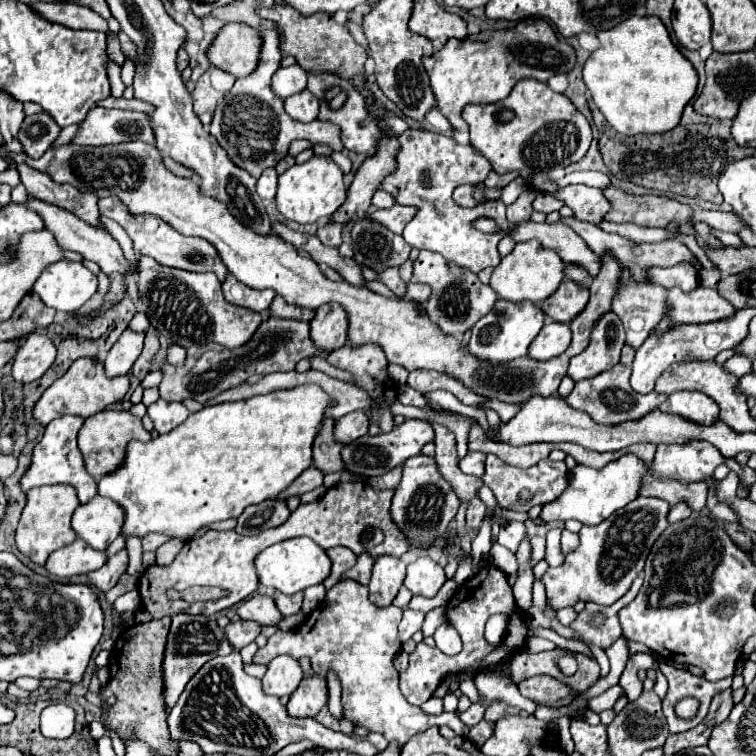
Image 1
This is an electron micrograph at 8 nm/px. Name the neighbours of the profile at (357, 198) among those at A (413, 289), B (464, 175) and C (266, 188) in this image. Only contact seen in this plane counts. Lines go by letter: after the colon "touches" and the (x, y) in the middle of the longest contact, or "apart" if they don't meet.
A: apart
B: touches (395, 162)
C: apart

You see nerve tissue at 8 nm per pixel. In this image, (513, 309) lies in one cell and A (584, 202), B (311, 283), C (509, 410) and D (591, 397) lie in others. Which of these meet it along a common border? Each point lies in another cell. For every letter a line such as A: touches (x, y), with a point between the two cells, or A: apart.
A: apart
B: touches (488, 361)
C: apart
D: apart

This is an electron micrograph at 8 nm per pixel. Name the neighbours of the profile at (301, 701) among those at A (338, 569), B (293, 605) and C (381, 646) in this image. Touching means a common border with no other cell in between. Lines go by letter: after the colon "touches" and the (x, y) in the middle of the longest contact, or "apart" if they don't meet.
A: apart
B: apart
C: touches (318, 676)

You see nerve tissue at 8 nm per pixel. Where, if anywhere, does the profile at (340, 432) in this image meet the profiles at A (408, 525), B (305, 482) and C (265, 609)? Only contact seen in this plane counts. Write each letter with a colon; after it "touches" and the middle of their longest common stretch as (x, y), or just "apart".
A: apart
B: apart
C: apart

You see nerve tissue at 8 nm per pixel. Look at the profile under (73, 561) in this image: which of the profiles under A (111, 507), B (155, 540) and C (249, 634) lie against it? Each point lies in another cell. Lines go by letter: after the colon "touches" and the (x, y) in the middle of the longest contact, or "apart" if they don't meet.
A: touches (90, 545)
B: apart
C: apart

